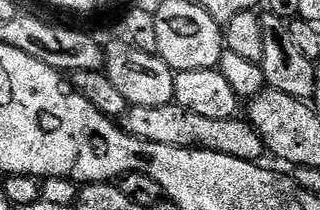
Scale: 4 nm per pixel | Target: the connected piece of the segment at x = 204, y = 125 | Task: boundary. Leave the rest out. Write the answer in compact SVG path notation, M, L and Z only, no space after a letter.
M176 104L165 107L130 106L125 116L120 119L119 125L125 133L139 140L150 141L151 144L167 144L188 150L210 150L248 162L257 162L267 154L265 141L259 136L252 122L240 117L207 120L207 116L195 116L195 112L187 112Z

